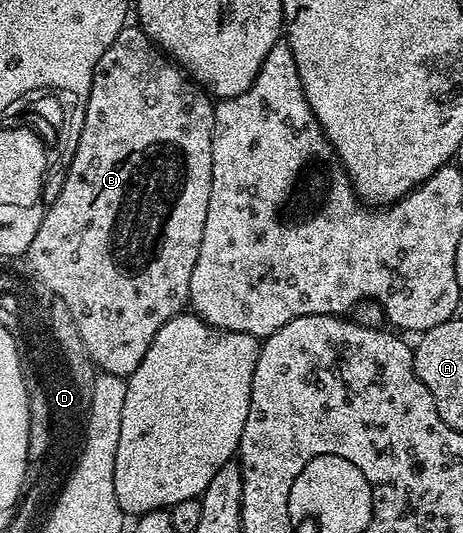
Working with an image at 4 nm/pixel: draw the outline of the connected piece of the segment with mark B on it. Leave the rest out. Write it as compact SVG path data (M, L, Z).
M125 24L124 29L106 47L106 55L98 59L98 67L94 67L94 79L90 83L90 95L86 103L86 111L82 115L78 132L74 137L73 161L69 165L62 191L58 191L58 199L54 199L45 208L44 218L38 227L38 235L34 235L34 243L30 243L26 254L32 273L38 273L52 285L53 289L63 294L65 301L72 307L79 321L80 331L84 335L97 370L118 375L125 379L142 363L142 355L154 343L154 335L162 331L162 323L174 319L185 312L190 291L190 275L194 275L194 263L198 263L198 247L202 247L202 227L206 227L206 207L210 207L210 187L212 186L212 132L216 111L211 96L201 86L193 83L161 50L153 45L144 30L135 24Z

